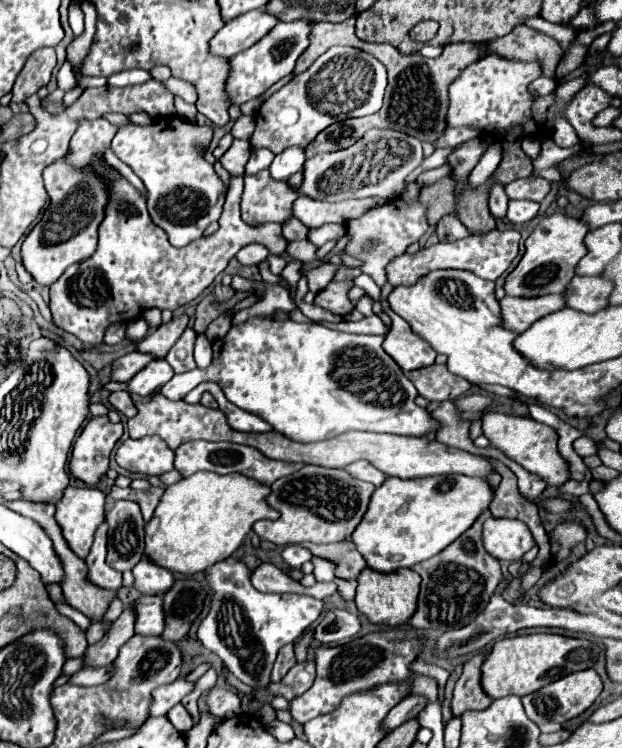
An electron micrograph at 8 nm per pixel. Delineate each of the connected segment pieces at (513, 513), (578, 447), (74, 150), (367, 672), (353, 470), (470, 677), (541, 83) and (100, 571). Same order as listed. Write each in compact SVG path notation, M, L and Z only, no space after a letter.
M489 458L489 461L503 478L496 488L494 500L490 504L492 516L496 516L496 518L516 518L520 522L526 522L530 532L536 536L534 540L538 542L538 548L540 548L540 554L537 554L531 564L534 566L544 565L546 560L550 558L550 541L546 536L546 530L544 530L542 522L540 522L536 504L520 498L517 478L507 466L493 458Z
M582 436L582 438L574 440L574 450L576 450L576 454L578 454L578 456L586 458L586 456L594 456L594 454L598 452L598 444L596 444L594 440L590 440L590 438Z
M104 118L80 120L78 130L74 132L74 136L70 140L68 160L74 166L90 164L96 154L102 154L110 146L116 130L118 130L118 126L110 124Z
M392 630L388 632L388 636L384 632L362 636L358 640L352 640L348 646L334 646L334 648L320 646L316 650L316 680L308 692L304 692L302 696L290 702L292 718L300 724L306 724L314 716L338 708L342 698L348 696L350 692L360 692L382 682L402 682L406 678L414 678L412 694L422 694L430 702L436 700L438 698L436 680L430 676L420 676L410 672L410 664L418 658L420 642L422 640L414 636L414 630Z
M358 460L358 462L352 462L348 468L346 468L350 474L354 474L358 480L366 480L366 482L372 482L374 486L380 486L386 478L384 472L380 472L376 466L372 466L370 462L366 460Z
M474 656L464 664L464 672L460 680L454 686L454 698L452 698L452 716L462 716L468 710L486 710L492 702L492 698L484 696L480 686L480 666L484 662L484 656Z
M539 77L534 80L528 87L530 92L534 92L534 95L545 96L555 90L556 80L548 77Z
M104 520L94 534L94 544L86 558L88 576L94 584L100 584L106 590L118 590L122 586L122 574L114 572L114 568L106 564L106 530L108 530L108 524Z

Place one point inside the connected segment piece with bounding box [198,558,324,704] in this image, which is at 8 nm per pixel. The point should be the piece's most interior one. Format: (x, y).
(246, 628)

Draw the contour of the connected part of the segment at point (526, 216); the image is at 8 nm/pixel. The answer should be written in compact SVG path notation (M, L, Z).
M510 200L506 218L512 224L528 224L538 214L538 208L540 206L536 202L532 202L532 200Z

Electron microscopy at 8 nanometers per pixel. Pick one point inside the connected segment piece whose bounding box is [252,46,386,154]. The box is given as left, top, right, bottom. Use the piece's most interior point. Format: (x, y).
(350, 83)

